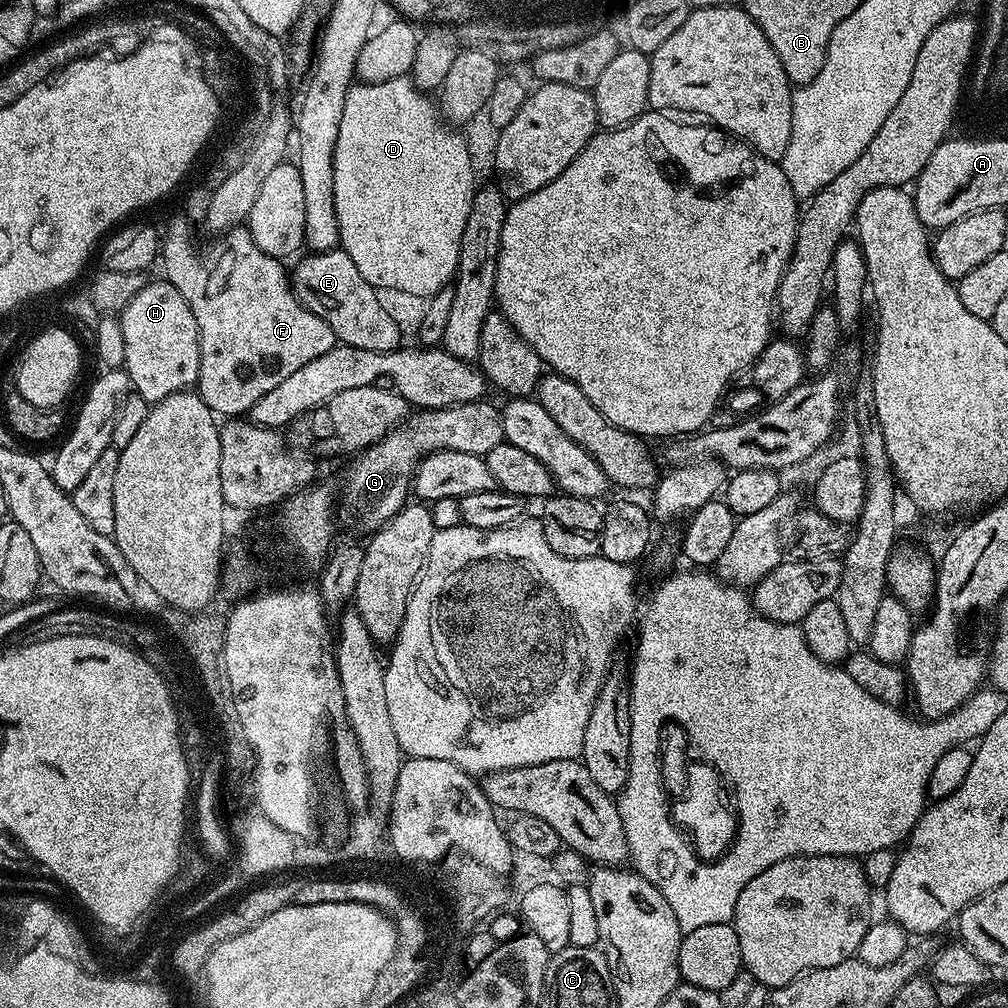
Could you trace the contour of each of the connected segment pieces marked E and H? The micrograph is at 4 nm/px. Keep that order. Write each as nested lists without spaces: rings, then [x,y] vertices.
[[[337,246],[328,252],[312,252],[307,255],[301,255],[295,261],[296,269],[290,272],[292,293],[300,299],[303,308],[325,320],[330,330],[334,330],[339,343],[382,352],[401,347],[400,328],[395,318],[380,305],[376,297],[379,296],[377,289],[366,283],[362,274],[358,274],[350,254],[346,254],[343,247]]]
[[[159,278],[145,283],[134,298],[118,313],[122,326],[122,338],[126,342],[124,368],[128,374],[131,391],[141,396],[149,406],[156,404],[162,398],[170,398],[170,394],[191,389],[200,378],[200,339],[198,338],[198,322],[194,322],[194,310],[182,298],[182,294],[167,279]]]

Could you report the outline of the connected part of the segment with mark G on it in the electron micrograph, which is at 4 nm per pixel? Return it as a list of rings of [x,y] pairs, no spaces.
[[[481,398],[476,403],[417,411],[409,415],[407,421],[400,427],[387,432],[378,443],[363,449],[353,459],[357,460],[349,466],[348,473],[344,476],[344,500],[356,507],[356,516],[368,534],[377,532],[386,522],[390,522],[390,518],[394,518],[394,514],[404,509],[405,504],[409,503],[412,475],[416,473],[416,466],[422,456],[429,456],[431,452],[438,450],[462,450],[484,457],[487,452],[494,450],[494,446],[505,443],[500,408],[497,405],[487,404],[486,401],[487,399]]]

